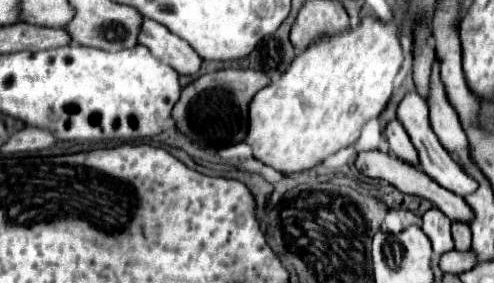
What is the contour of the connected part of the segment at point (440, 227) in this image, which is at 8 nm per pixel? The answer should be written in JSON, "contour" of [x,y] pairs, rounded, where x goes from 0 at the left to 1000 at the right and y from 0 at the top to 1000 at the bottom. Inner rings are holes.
{"contour":[[[874,735],[874,742],[866,742],[854,763],[854,777],[858,777],[854,813],[870,841],[874,876],[879,876],[879,898],[899,898],[899,890],[907,890],[907,883],[919,876],[915,834],[911,834],[915,784],[911,784],[907,763],[899,763],[887,735]]]}

